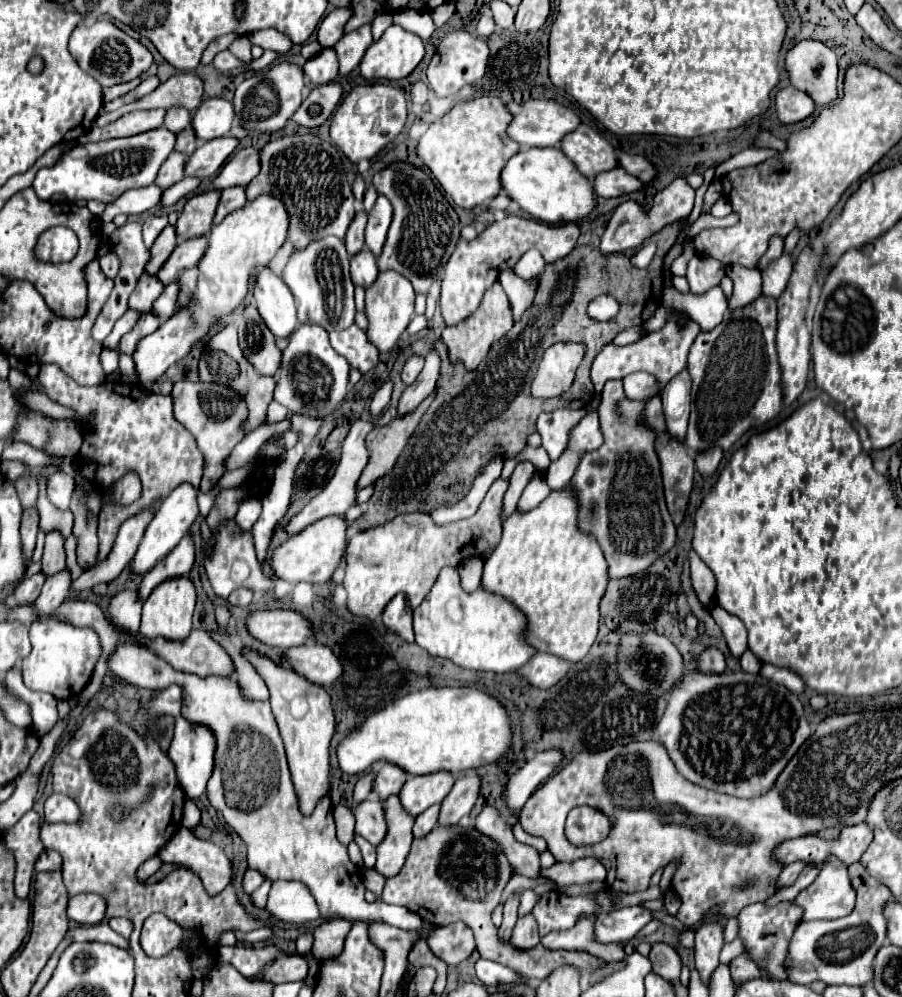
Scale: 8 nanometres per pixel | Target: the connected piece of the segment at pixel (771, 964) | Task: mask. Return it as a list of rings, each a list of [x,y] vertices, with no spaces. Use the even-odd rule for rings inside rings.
[[[761,902],[745,906],[739,916],[739,936],[745,942],[745,950],[757,960],[767,966],[769,978],[773,980],[785,980],[783,978],[783,954],[787,954],[787,942],[791,940],[791,934],[795,926],[801,922],[799,918],[799,906],[791,906],[791,902],[779,902],[773,908],[765,908]]]

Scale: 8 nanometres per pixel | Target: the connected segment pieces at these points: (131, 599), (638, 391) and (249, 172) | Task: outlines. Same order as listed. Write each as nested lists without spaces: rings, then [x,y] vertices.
[[[123,590],[119,594],[115,594],[109,602],[109,616],[113,618],[113,622],[127,632],[135,632],[139,630],[139,620],[141,620],[141,598],[139,592],[131,592],[131,590]]]
[[[635,372],[623,378],[623,386],[627,396],[659,396],[661,394],[657,378],[647,372]]]
[[[243,148],[237,150],[231,160],[225,164],[221,174],[213,180],[217,190],[225,190],[229,186],[247,186],[261,168],[261,158],[257,148]]]

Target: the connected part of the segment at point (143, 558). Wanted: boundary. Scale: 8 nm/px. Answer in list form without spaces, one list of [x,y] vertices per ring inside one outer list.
[[[183,482],[179,484],[159,506],[159,512],[155,514],[155,518],[151,520],[151,524],[147,526],[145,530],[145,536],[143,536],[143,542],[139,544],[139,550],[131,562],[131,568],[133,572],[137,574],[143,574],[143,572],[149,572],[155,562],[163,556],[167,556],[177,544],[179,540],[185,536],[185,532],[191,528],[191,524],[195,522],[195,518],[199,516],[199,506],[197,506],[197,494],[199,490],[189,484],[189,482]]]

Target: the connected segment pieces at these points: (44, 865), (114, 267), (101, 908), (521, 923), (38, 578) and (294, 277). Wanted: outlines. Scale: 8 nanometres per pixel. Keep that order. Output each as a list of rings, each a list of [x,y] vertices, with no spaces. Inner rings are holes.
[[[43,850],[41,856],[35,862],[35,872],[47,872],[47,870],[61,870],[61,856],[55,850]]]
[[[109,250],[107,254],[103,254],[103,256],[99,258],[99,264],[101,264],[103,272],[105,272],[109,278],[115,278],[115,276],[117,276],[117,272],[119,272],[119,258],[117,258],[117,254],[113,254],[113,252]]]
[[[79,894],[69,898],[67,918],[77,924],[97,924],[105,918],[105,900],[97,894]]]
[[[531,914],[523,916],[517,920],[515,928],[513,928],[513,936],[511,936],[511,944],[515,944],[515,948],[533,948],[539,944],[539,932],[537,932],[537,922]]]
[[[41,572],[29,576],[29,578],[25,578],[25,580],[17,586],[15,594],[13,594],[11,598],[5,598],[5,602],[7,602],[9,606],[23,604],[23,602],[33,602],[33,600],[41,594],[43,582],[45,582],[45,574],[41,574]]]
[[[323,238],[311,242],[305,250],[295,250],[283,270],[283,282],[293,288],[297,302],[297,316],[301,324],[321,326],[327,332],[347,330],[355,322],[355,300],[353,282],[349,278],[349,254],[339,238]],[[317,260],[327,260],[317,266]]]

